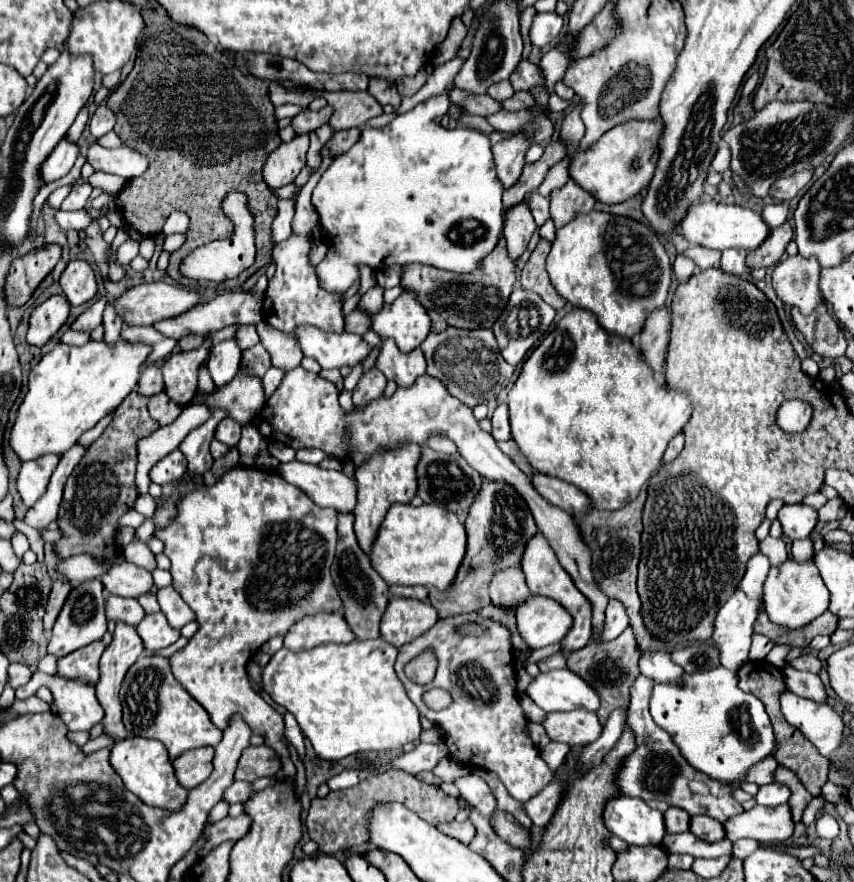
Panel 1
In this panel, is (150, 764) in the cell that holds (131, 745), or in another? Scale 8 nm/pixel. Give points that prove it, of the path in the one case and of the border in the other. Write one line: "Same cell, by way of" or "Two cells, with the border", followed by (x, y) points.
Same cell, by way of (137, 759)

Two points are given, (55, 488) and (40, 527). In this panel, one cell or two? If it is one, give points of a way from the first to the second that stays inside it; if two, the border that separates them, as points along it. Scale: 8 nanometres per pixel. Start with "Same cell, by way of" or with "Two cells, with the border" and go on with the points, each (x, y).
Same cell, by way of (50, 508)

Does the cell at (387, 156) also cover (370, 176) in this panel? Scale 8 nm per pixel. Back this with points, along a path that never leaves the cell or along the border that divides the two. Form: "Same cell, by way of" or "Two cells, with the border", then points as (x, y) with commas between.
Same cell, by way of (378, 168)

